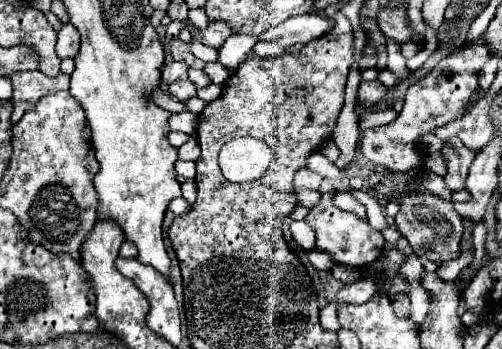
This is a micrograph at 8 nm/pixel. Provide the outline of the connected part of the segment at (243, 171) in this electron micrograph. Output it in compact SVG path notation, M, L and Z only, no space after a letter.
M253 137L231 139L219 153L219 167L225 179L233 183L245 183L263 177L271 161L273 151L269 145Z

